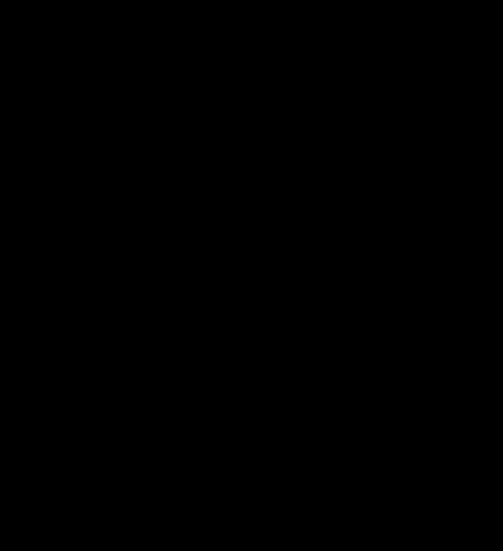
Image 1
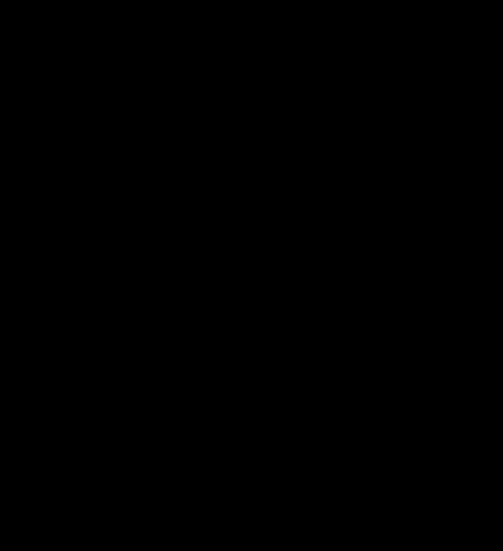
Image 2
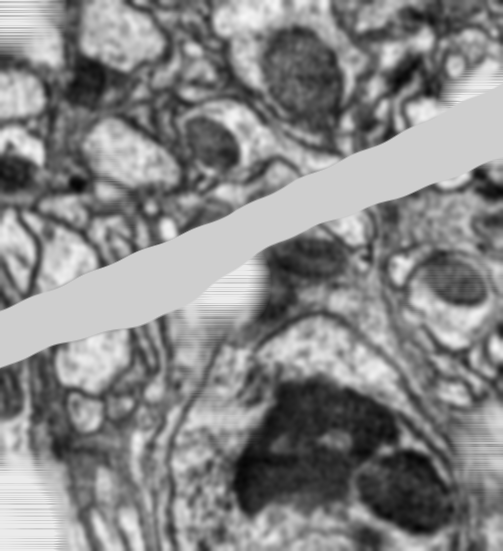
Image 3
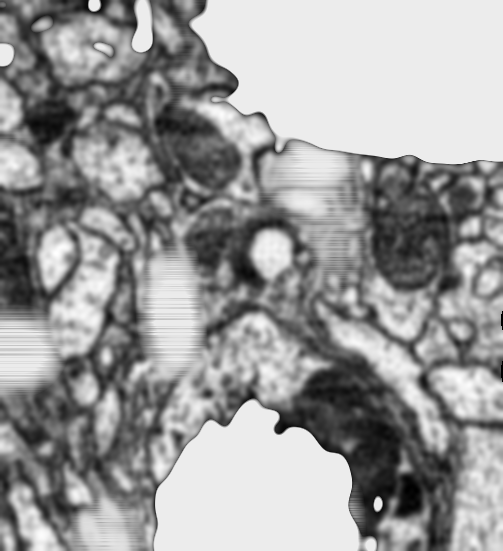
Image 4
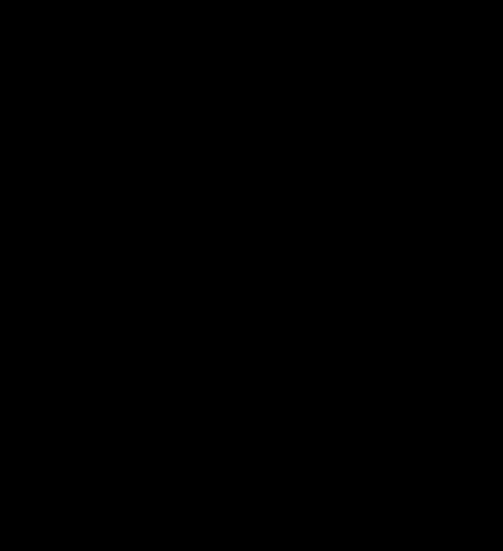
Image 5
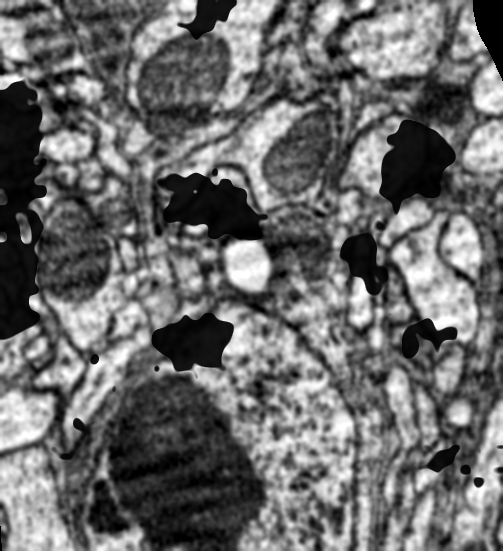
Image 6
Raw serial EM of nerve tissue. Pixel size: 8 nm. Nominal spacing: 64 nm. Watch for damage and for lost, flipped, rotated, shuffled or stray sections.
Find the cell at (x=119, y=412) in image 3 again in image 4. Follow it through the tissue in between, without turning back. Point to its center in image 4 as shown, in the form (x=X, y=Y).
(x=117, y=335)

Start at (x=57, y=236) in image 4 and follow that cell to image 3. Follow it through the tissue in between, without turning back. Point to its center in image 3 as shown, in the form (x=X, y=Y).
(x=18, y=249)

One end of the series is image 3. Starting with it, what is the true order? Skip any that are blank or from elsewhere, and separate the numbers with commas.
3, 6, 4

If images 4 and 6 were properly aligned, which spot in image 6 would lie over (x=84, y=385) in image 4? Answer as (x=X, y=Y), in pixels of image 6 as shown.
(x=448, y=372)

